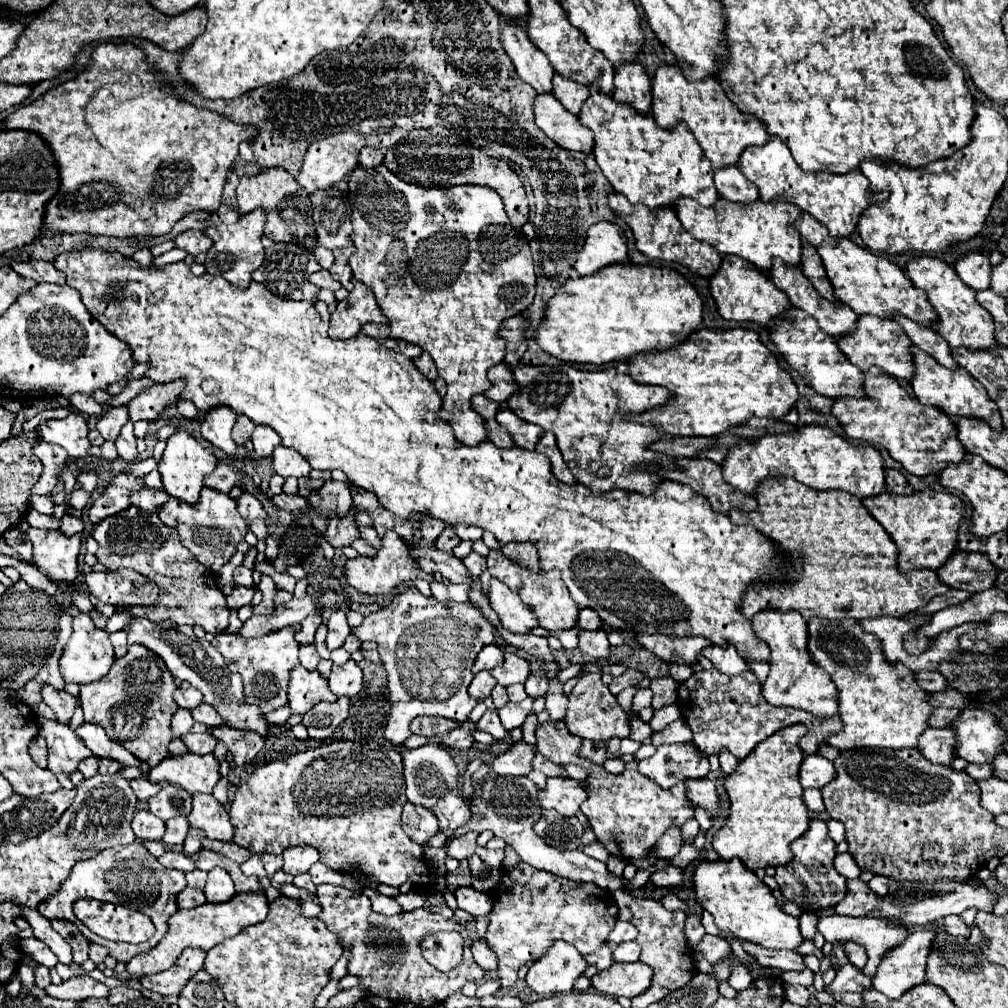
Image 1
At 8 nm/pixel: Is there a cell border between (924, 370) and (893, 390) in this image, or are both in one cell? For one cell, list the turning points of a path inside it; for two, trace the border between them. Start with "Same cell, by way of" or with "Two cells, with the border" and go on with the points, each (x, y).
Two cells, with the border (909, 383), (921, 404), (940, 408), (954, 421)

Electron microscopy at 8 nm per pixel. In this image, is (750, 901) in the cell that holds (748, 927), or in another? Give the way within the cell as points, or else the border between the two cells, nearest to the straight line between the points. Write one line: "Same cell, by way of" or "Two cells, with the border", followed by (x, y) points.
Same cell, by way of (749, 914)

